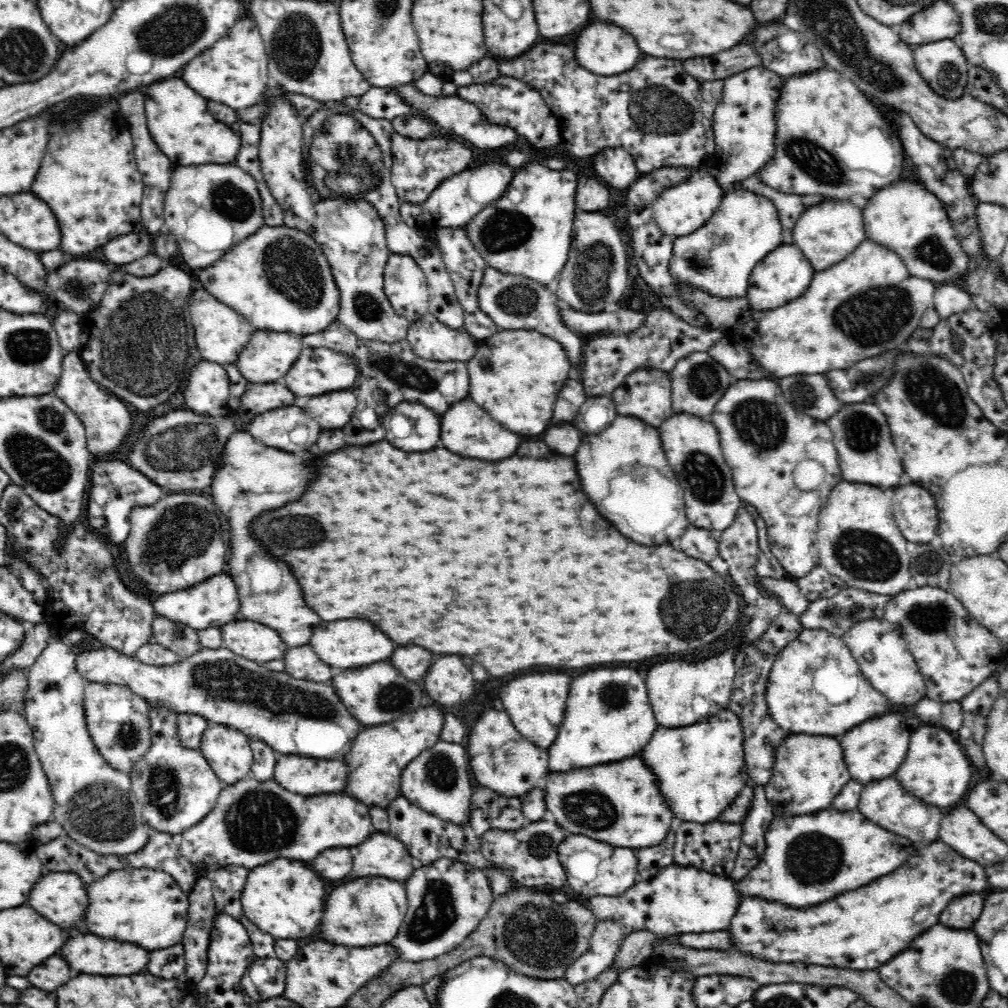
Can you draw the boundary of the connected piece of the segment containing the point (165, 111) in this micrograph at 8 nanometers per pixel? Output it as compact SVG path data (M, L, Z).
M178 76L160 80L142 89L147 127L154 142L170 158L170 162L176 164L174 167L234 163L241 147L240 136L222 121L210 116L206 110L206 100L188 88L181 78L176 78Z

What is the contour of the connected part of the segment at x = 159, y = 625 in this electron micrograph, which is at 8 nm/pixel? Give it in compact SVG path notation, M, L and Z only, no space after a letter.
M157 614L153 620L153 641L182 659L196 654L202 648L196 630Z

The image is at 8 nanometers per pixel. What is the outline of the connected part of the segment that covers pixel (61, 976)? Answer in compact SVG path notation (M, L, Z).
M52 956L46 962L42 962L38 968L34 968L28 974L32 986L42 990L56 990L62 984L66 984L72 978L70 974L70 966L64 958L60 956Z

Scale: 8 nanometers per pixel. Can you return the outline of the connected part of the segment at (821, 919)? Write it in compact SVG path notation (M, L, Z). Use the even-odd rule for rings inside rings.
M939 840L922 846L916 854L905 860L894 872L882 875L864 888L854 892L836 896L826 904L818 904L818 908L802 908L801 911L763 900L762 898L741 895L738 912L731 918L730 933L733 949L745 952L752 958L770 960L770 962L802 962L820 964L822 966L854 969L855 971L874 970L887 963L893 956L899 955L910 946L918 934L922 934L930 926L938 924L938 916L946 908L946 904L962 894L982 892L988 888L986 872L980 864L966 860L946 843ZM921 908L928 908L928 916L921 923L914 922L914 914Z

